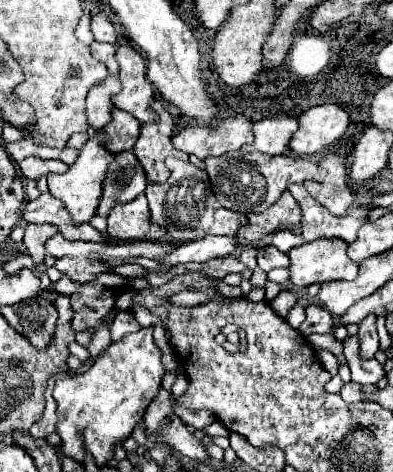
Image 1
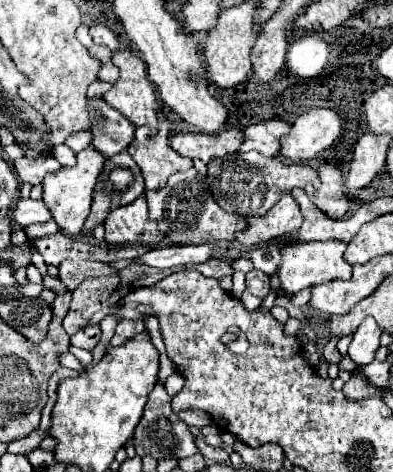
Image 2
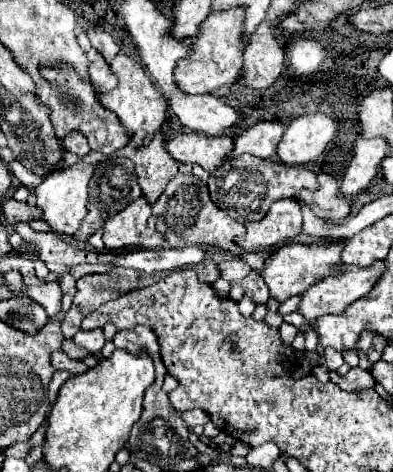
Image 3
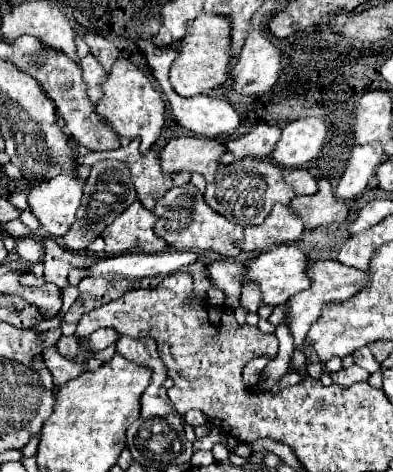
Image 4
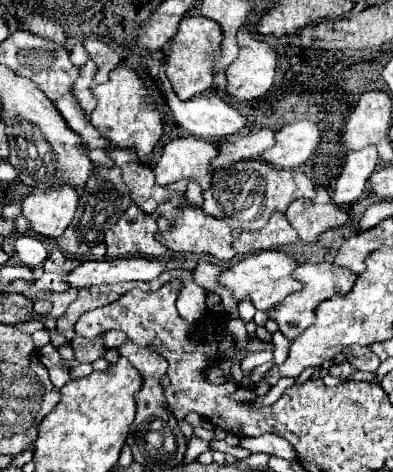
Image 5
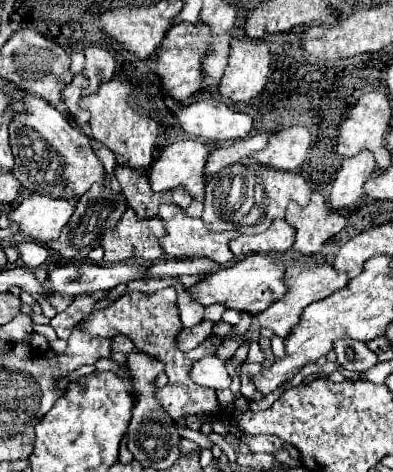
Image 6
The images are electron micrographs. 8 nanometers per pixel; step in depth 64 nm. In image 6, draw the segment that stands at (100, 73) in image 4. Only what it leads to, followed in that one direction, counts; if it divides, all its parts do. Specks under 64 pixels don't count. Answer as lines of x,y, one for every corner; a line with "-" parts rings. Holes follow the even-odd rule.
78,74
78,76
74,76
72,78
72,82
60,92
60,96
62,96
62,102
64,102
64,106
66,106
66,110
68,110
68,114
78,122
78,128
82,130
82,132
86,132
86,124
88,124
88,114
84,112
84,110
80,110
80,94
82,94
82,90
88,86
88,80
82,76
82,74

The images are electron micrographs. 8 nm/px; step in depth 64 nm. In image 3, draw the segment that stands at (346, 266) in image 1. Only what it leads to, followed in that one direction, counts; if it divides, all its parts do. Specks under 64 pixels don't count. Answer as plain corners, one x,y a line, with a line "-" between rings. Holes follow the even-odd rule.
334,242
328,246
306,246
306,244
280,246
276,252
272,252
264,260
264,268
258,270
270,290
270,298
284,302
284,300
308,290
316,280
320,280
320,276
328,276
332,272
338,272
336,264
340,264
342,248
344,248
344,242

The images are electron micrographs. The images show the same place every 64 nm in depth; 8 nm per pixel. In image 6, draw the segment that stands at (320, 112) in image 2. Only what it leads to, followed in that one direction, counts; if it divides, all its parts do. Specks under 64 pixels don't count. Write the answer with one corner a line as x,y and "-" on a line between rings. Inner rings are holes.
292,126
276,134
270,134
268,146
252,154
250,158
260,162
262,166
292,172
304,164
310,144
312,144
312,134
308,132
308,128

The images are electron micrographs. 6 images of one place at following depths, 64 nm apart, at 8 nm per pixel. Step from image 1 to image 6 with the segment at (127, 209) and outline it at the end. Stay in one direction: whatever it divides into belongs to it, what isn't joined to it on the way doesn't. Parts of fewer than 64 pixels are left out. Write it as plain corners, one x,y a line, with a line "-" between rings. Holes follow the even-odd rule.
126,210
112,232
106,232
100,240
104,248
104,262
118,264
130,258
140,258
144,262
156,262
164,256
158,238
164,236
164,226
160,218
136,220
132,210

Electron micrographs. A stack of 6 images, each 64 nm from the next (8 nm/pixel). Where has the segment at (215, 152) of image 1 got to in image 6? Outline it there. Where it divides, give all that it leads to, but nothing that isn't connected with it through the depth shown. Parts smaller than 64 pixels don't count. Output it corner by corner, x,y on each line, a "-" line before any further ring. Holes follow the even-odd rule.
180,140
166,146
160,158
150,166
150,188
154,192
168,192
182,188
194,200
204,200
204,160
208,156
206,144
196,140

